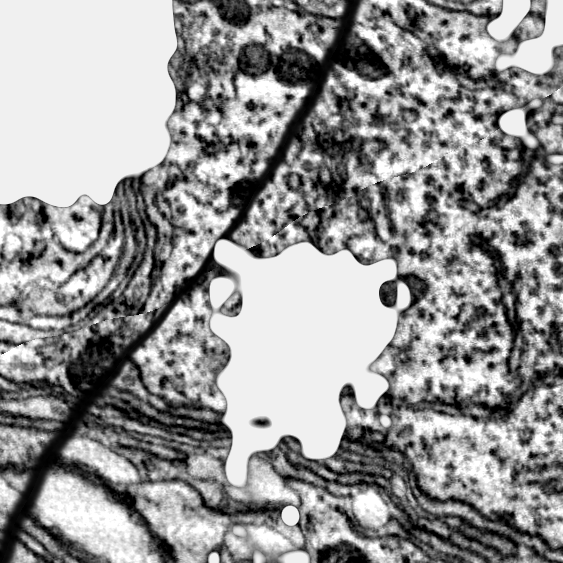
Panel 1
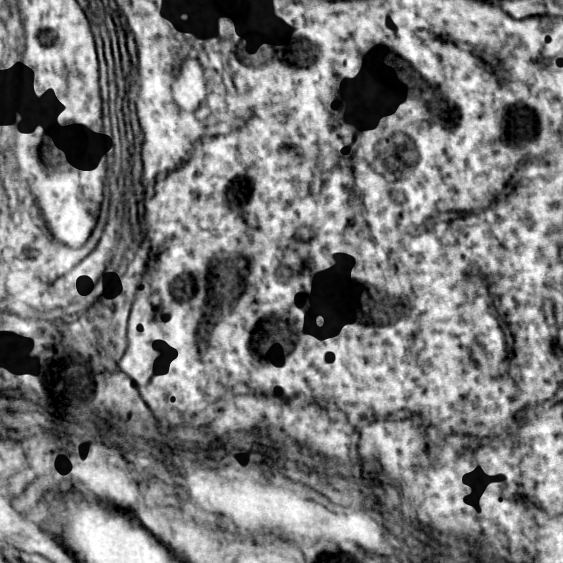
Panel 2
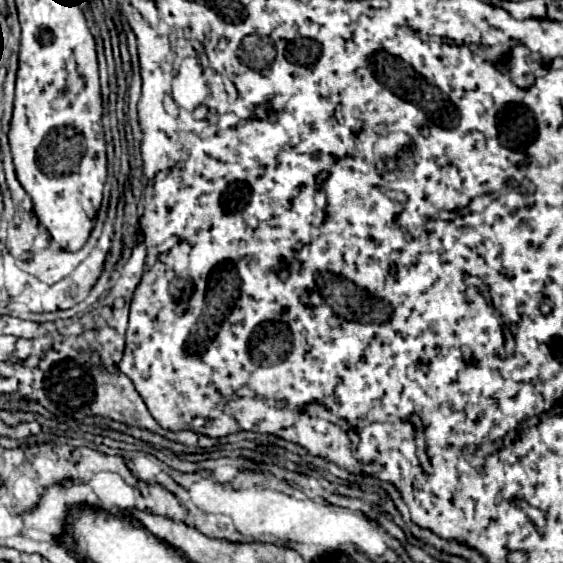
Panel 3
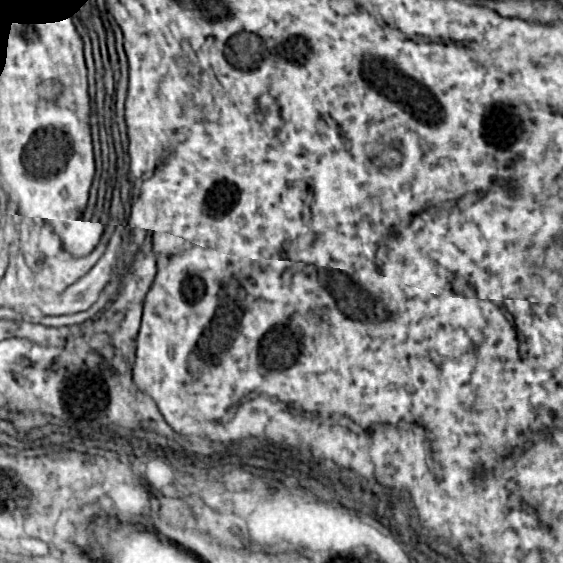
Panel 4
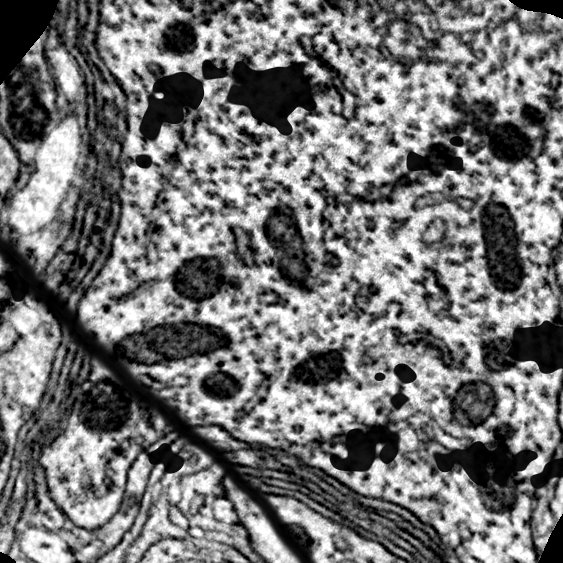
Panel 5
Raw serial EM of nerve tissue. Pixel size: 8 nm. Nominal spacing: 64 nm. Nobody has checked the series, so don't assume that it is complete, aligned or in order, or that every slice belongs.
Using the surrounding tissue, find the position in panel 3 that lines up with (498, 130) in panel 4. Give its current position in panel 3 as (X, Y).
(511, 132)

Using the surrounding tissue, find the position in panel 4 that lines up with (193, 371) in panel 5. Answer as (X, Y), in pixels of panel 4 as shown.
(195, 316)

